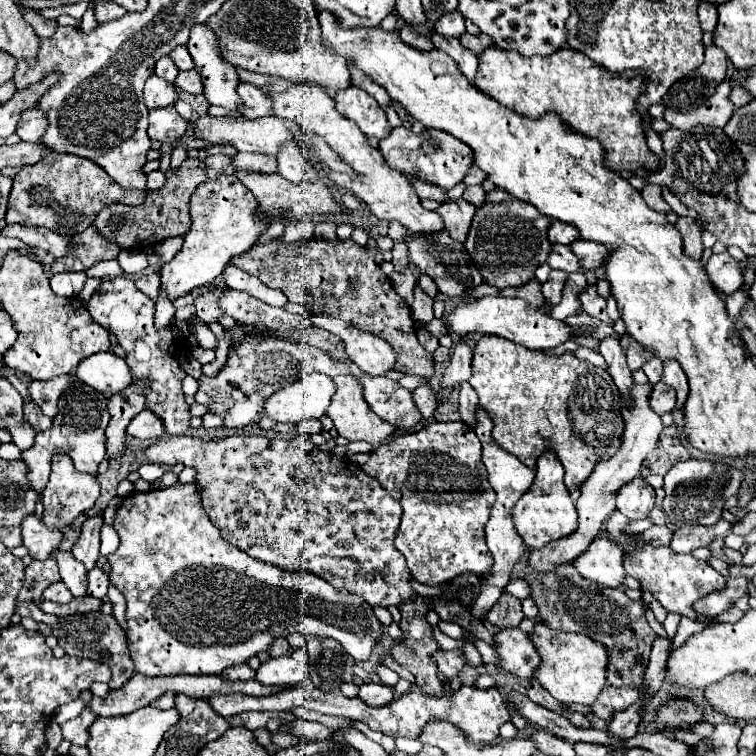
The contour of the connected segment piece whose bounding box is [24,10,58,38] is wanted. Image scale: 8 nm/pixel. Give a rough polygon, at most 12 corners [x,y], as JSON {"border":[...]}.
{"border":[[24,12],[24,20],[40,38],[52,38],[56,20],[36,12]]}

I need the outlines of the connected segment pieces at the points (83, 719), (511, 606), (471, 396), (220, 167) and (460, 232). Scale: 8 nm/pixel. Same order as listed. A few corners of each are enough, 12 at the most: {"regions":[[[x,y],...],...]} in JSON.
{"regions":[[[90,708],[62,724],[62,736],[86,746],[88,728],[96,720]],[[502,594],[486,620],[498,628],[514,628],[524,614],[520,600]],[[468,382],[460,384],[460,416],[474,426],[478,394]],[[208,156],[206,168],[224,172],[232,158],[228,156]],[[444,202],[436,212],[448,234],[466,242],[476,206]]]}

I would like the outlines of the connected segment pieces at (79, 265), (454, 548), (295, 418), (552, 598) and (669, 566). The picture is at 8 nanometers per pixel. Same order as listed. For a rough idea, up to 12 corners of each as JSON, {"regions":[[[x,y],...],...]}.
{"regions":[[[88,226],[74,242],[74,254],[58,258],[52,274],[88,270],[116,258],[122,250],[114,238]],[[462,422],[362,466],[402,504],[394,546],[440,586],[492,568],[494,490]],[[312,372],[266,402],[276,422],[320,418],[334,380]],[[522,568],[544,624],[608,654],[610,686],[640,688],[654,632],[644,602]],[[626,516],[606,532],[626,552],[626,574],[670,612],[726,586],[708,562],[668,546],[634,546]]]}

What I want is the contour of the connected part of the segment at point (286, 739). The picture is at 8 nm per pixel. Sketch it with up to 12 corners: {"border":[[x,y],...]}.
{"border":[[289,733],[271,734],[271,740],[281,749],[299,742]]}

